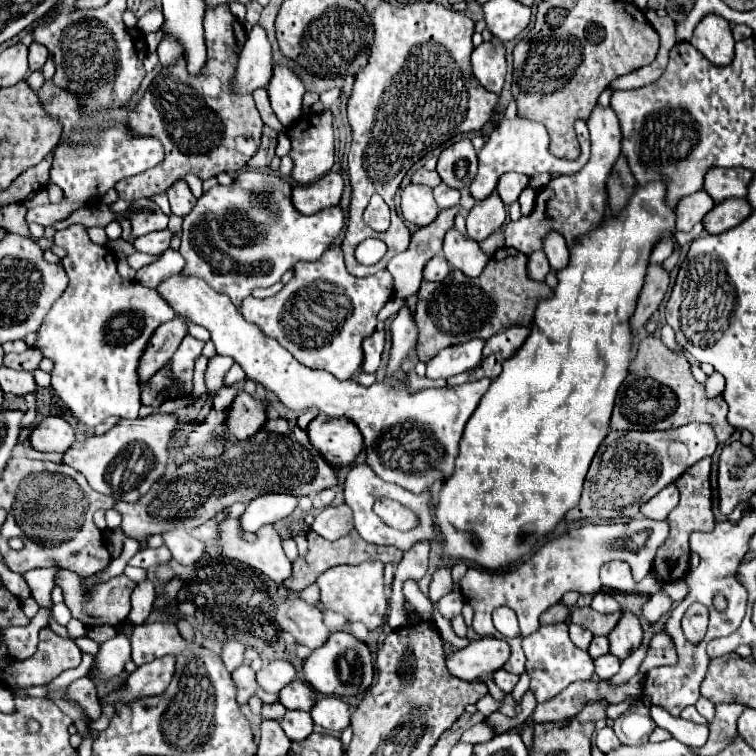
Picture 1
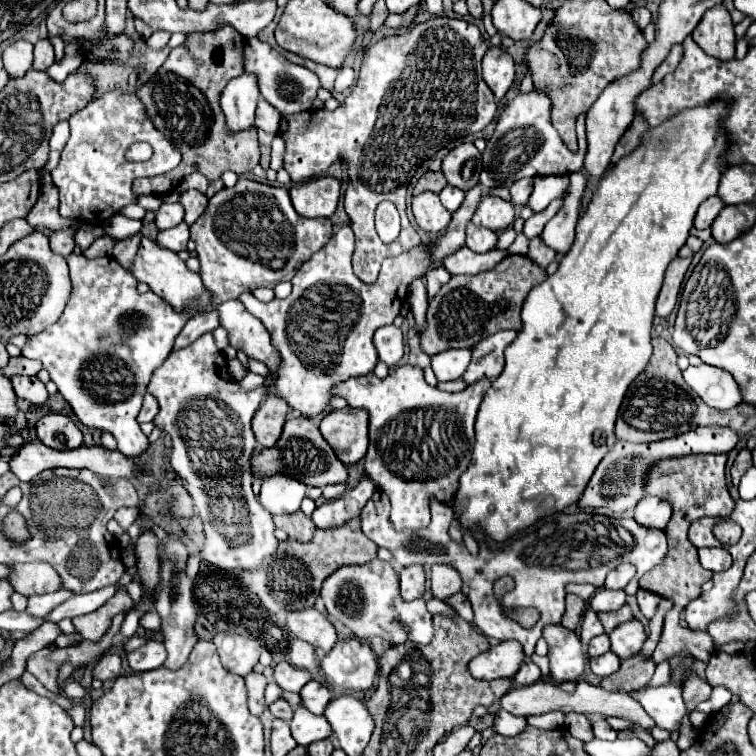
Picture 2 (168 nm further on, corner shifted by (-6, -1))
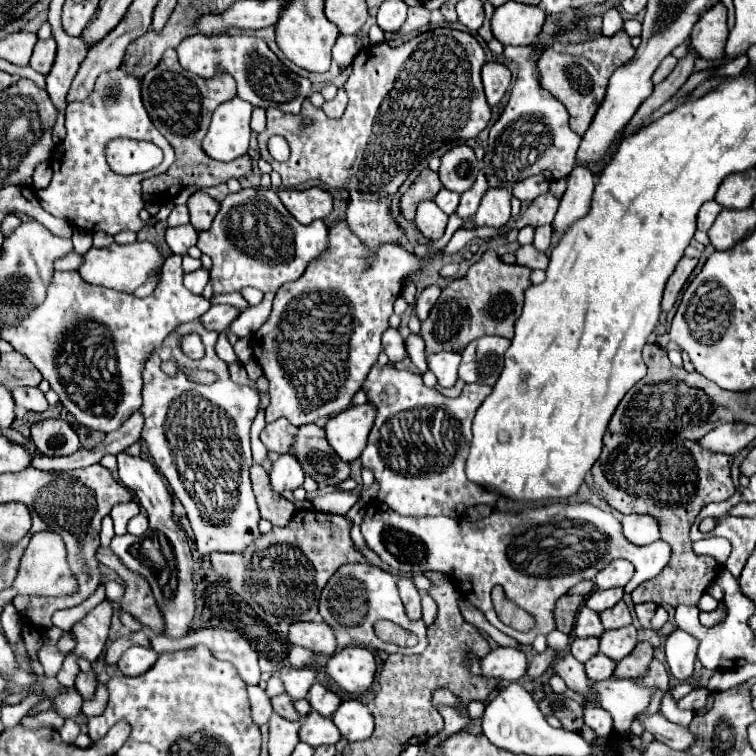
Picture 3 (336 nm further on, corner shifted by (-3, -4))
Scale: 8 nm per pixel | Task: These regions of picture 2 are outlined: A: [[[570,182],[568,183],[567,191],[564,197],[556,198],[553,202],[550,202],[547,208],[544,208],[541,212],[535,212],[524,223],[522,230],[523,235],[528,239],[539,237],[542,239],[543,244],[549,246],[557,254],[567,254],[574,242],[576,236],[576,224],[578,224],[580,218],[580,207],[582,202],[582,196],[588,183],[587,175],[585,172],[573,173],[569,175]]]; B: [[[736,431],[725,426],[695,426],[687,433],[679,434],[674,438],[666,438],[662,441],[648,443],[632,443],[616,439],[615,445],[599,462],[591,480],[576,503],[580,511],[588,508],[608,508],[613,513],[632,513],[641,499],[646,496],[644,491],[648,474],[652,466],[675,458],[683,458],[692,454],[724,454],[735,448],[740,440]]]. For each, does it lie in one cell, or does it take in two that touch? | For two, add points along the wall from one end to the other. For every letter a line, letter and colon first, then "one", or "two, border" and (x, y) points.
A: two, border (563, 197), (559, 209), (544, 224), (538, 234), (539, 236)
B: one

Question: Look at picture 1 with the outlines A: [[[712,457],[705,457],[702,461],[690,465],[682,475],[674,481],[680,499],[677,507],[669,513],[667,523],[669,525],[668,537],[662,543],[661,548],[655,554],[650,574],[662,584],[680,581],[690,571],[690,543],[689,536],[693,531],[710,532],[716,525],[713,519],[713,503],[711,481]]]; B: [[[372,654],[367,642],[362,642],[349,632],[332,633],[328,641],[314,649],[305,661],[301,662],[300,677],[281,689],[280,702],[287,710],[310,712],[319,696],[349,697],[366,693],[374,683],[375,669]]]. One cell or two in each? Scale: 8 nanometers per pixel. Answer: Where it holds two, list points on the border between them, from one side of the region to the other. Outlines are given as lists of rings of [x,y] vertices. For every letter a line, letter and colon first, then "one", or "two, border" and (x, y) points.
A: one
B: two, border (302, 676), (310, 686), (319, 695)

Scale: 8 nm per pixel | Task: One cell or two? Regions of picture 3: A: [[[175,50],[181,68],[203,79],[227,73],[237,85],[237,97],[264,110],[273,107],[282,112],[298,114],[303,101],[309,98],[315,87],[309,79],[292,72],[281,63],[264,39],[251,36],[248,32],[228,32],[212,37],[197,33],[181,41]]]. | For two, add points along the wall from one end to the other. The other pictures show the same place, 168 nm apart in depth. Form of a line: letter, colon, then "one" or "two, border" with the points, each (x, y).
A: one

